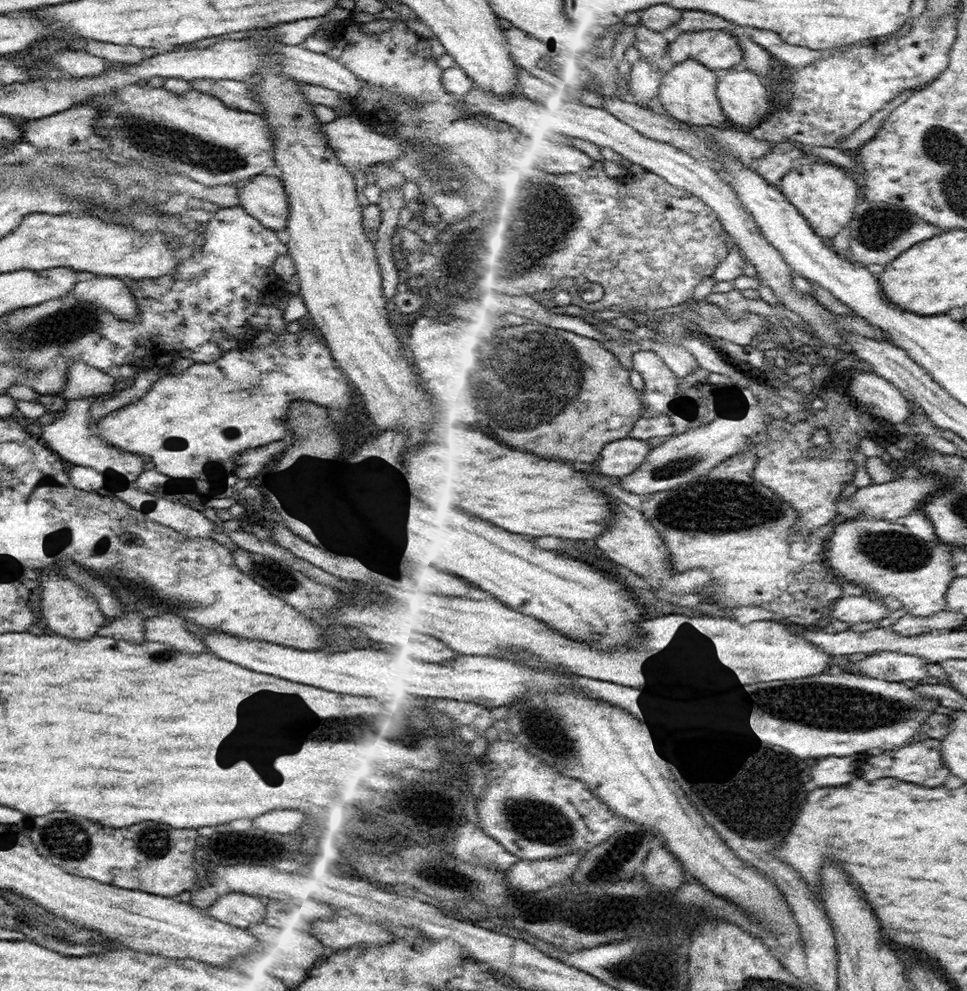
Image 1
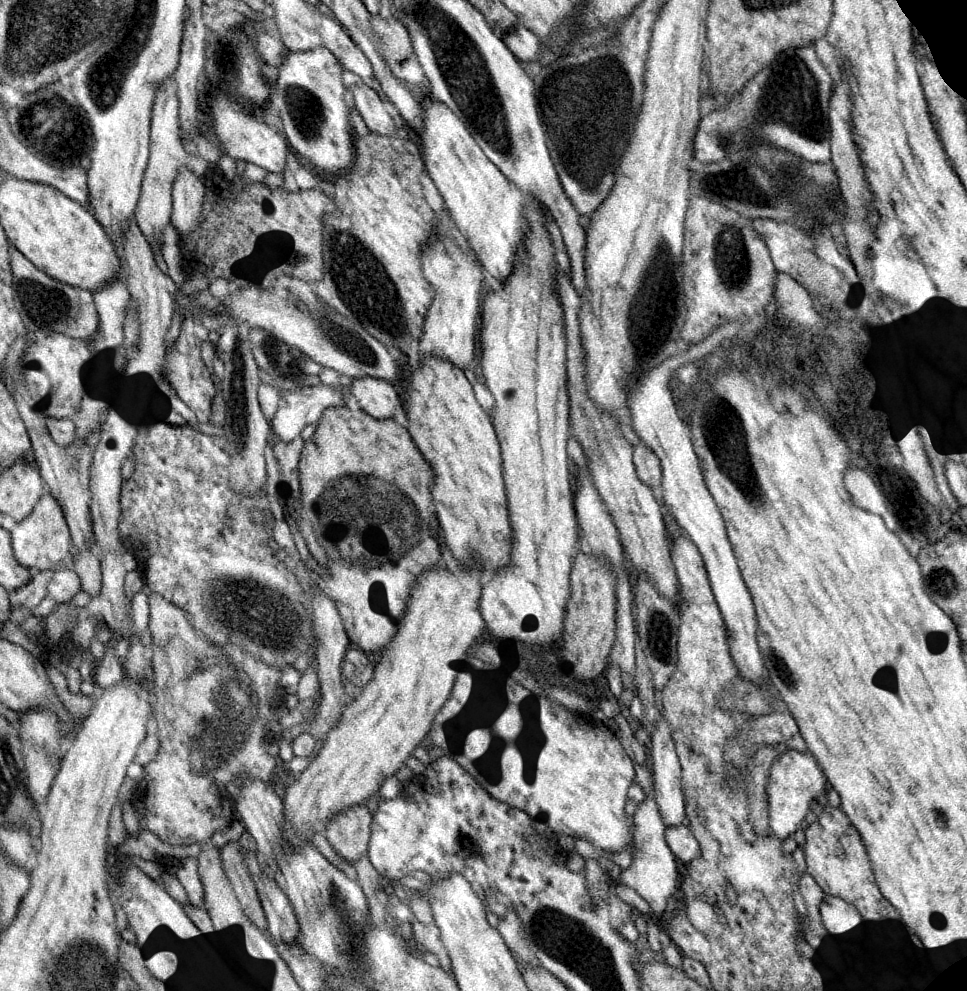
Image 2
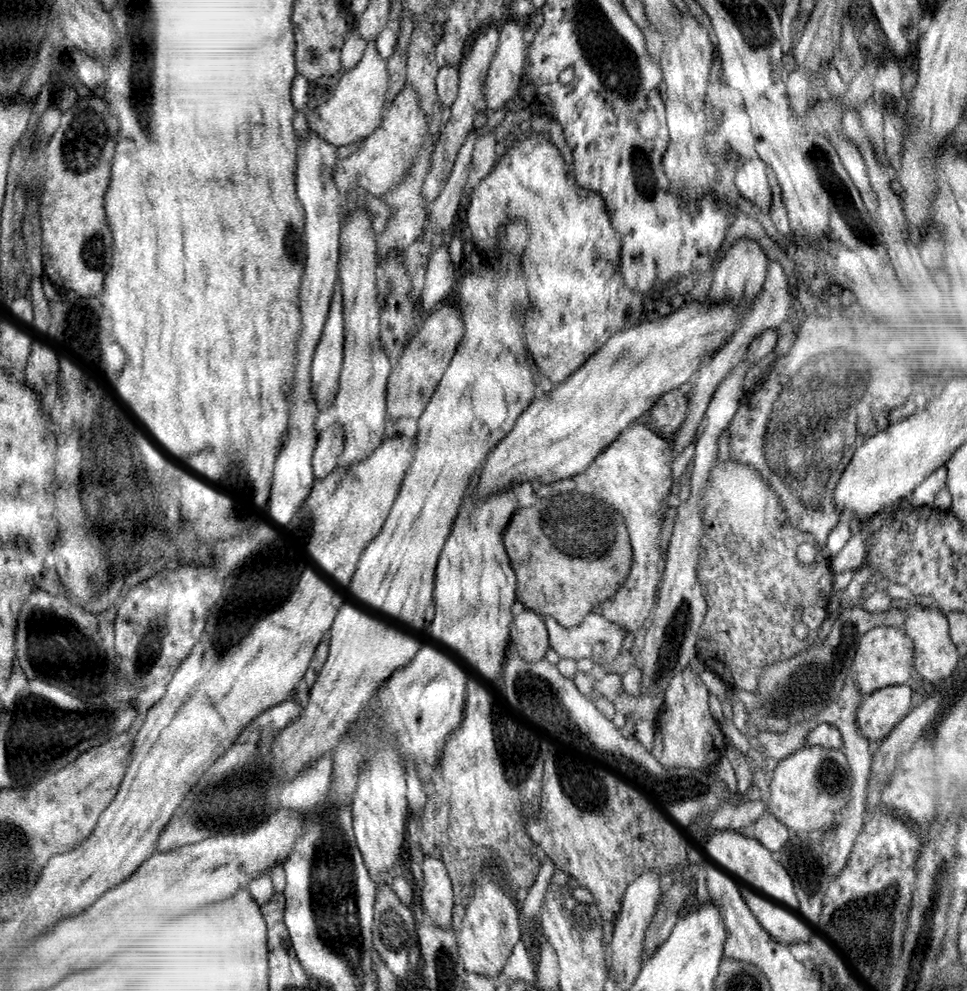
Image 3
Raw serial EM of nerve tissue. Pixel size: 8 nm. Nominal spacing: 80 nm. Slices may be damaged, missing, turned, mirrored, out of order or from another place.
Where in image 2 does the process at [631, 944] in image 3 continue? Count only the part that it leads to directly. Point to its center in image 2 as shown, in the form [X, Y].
[188, 192]

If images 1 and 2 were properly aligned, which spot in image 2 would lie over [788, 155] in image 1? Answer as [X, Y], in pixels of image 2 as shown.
[37, 426]

